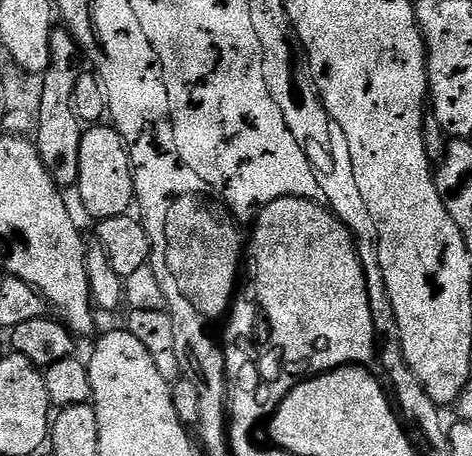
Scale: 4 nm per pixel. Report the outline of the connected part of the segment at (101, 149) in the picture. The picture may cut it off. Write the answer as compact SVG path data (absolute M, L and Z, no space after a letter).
M91 125L84 130L81 137L81 173L77 184L79 199L83 202L83 207L92 215L95 221L117 217L118 215L128 214L132 210L135 198L135 182L131 172L131 154L127 151L127 143L114 126Z

